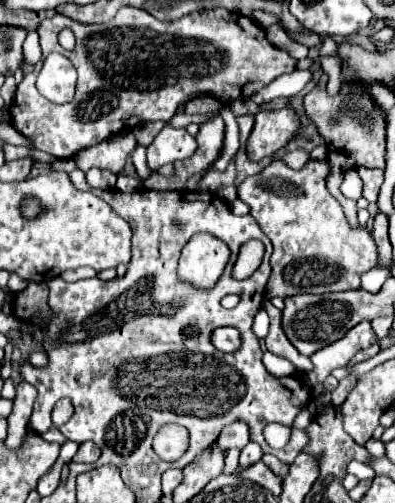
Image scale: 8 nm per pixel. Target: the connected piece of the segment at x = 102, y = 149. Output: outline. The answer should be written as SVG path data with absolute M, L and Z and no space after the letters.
M131 131L119 133L115 137L105 139L103 143L99 143L95 147L81 151L73 161L81 171L89 171L89 169L97 167L97 169L107 169L117 175L123 171L125 161L135 147L137 147L137 139Z

